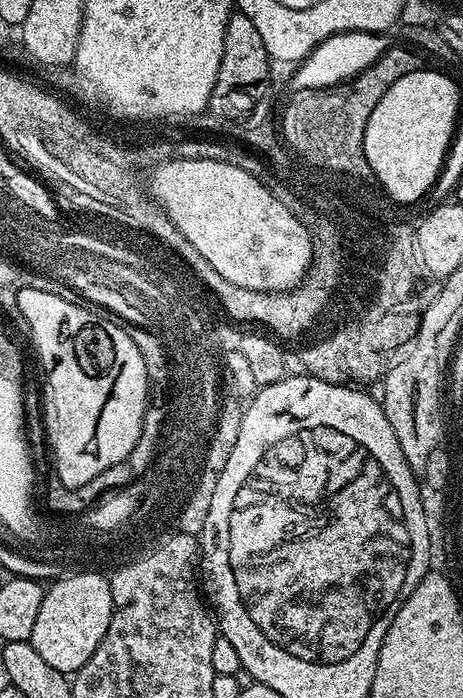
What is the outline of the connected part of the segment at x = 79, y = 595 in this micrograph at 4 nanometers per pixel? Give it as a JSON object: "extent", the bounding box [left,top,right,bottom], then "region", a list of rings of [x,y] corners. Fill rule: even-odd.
{"extent":[32,572,112,674],"region":[[[96,572],[65,574],[53,579],[44,589],[42,606],[34,621],[32,645],[54,670],[74,674],[98,650],[112,617],[112,584],[109,577]]]}

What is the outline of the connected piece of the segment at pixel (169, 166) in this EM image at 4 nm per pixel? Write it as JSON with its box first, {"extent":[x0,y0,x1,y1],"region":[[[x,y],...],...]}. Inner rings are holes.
{"extent":[146,160,313,292],"region":[[[166,160],[164,163],[157,163],[151,170],[152,177],[149,178],[148,184],[146,180],[146,188],[150,193],[151,199],[156,202],[167,213],[169,219],[172,220],[174,226],[189,240],[191,246],[194,246],[202,257],[214,266],[214,270],[226,278],[227,281],[232,282],[235,286],[244,287],[246,290],[264,291],[264,292],[291,292],[292,289],[298,288],[299,284],[303,282],[303,278],[307,275],[308,270],[312,264],[312,249],[313,239],[308,232],[308,228],[303,222],[291,213],[274,196],[270,194],[270,190],[262,182],[258,182],[258,178],[254,178],[254,174],[246,174],[246,170],[238,170],[238,166],[230,166],[226,162],[218,162],[217,160]]]}

